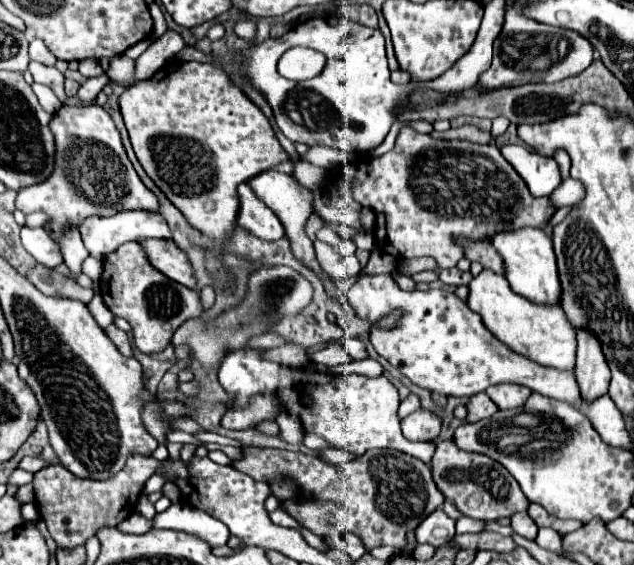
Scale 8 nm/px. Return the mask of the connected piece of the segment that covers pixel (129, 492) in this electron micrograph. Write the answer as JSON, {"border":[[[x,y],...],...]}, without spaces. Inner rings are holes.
{"border":[[[130,455],[126,467],[106,481],[80,479],[64,469],[58,461],[46,465],[34,473],[34,501],[40,511],[40,517],[46,521],[46,527],[58,547],[76,547],[84,545],[102,527],[114,527],[126,519],[138,505],[144,483],[162,467],[162,461],[144,455]]]}

